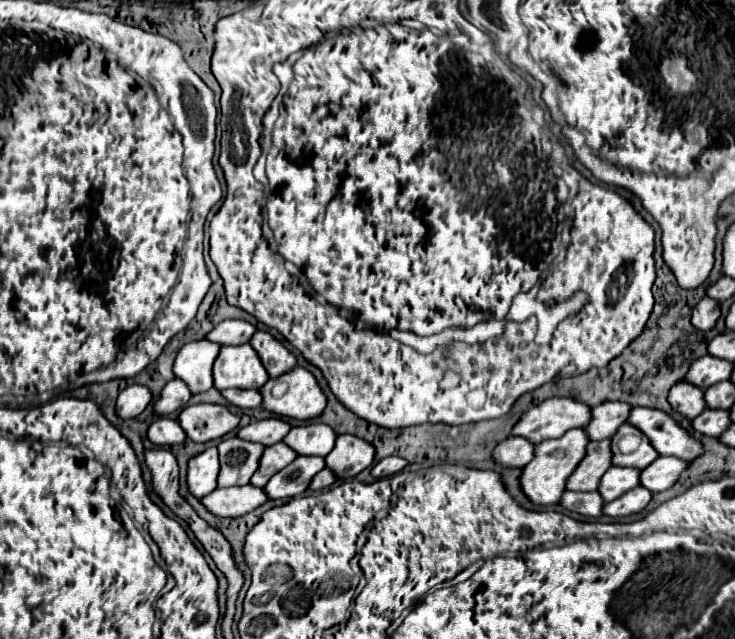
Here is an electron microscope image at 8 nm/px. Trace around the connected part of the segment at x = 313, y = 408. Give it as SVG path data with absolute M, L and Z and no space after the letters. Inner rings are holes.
M295 366L289 374L267 380L267 384L259 388L259 392L263 396L261 406L267 412L273 412L277 416L287 416L293 420L317 418L327 402L325 394L315 382L315 376L309 370L299 366ZM277 382L287 384L287 392L279 398L271 396L271 386L275 386Z

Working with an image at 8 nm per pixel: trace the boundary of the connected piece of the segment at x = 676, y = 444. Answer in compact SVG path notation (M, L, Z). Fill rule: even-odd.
M631 408L627 424L639 428L659 452L659 456L675 456L691 462L701 454L701 444L685 432L669 414L649 408Z

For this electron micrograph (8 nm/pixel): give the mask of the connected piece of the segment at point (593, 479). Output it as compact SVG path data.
M609 440L589 442L585 458L579 462L575 472L567 478L565 488L573 492L593 492L599 486L601 476L609 470Z

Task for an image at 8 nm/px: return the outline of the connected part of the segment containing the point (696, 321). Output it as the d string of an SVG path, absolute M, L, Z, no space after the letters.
M703 298L695 308L693 308L693 316L691 316L691 324L697 328L697 330L711 330L715 326L719 318L719 306L717 302L713 302L711 298Z

